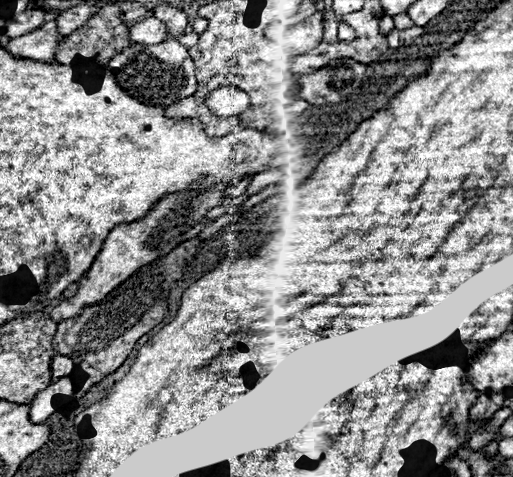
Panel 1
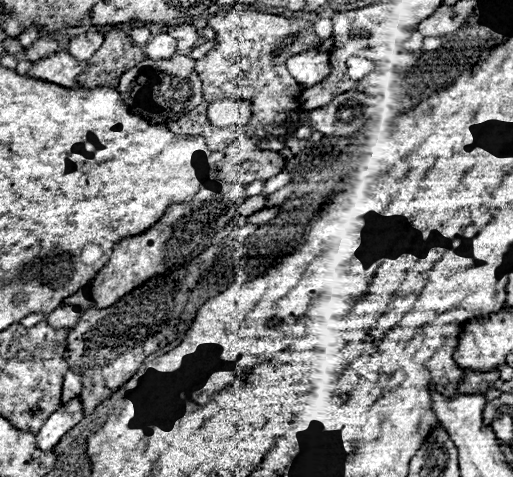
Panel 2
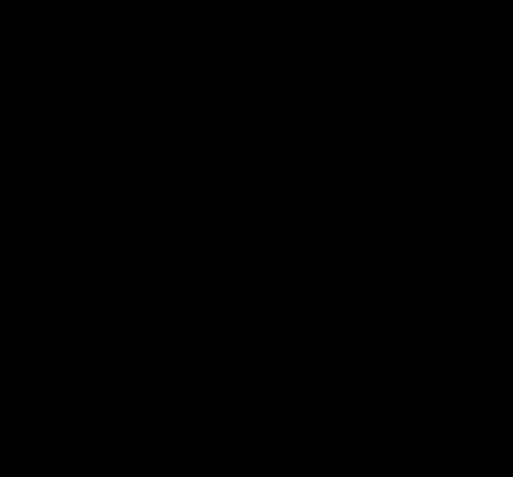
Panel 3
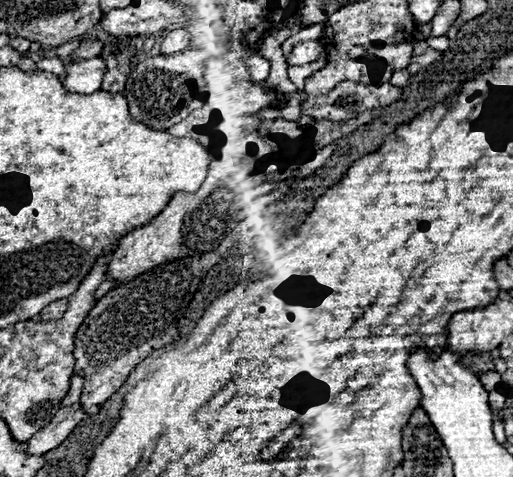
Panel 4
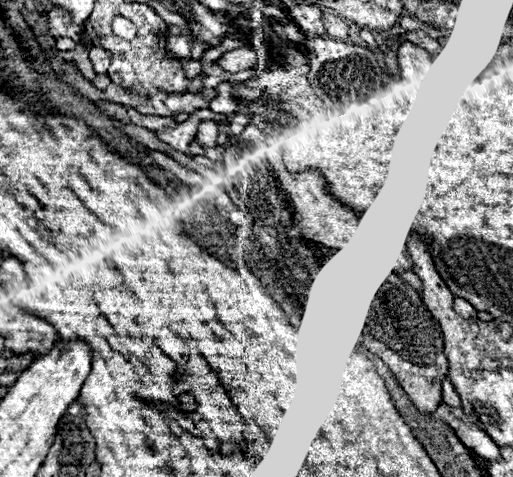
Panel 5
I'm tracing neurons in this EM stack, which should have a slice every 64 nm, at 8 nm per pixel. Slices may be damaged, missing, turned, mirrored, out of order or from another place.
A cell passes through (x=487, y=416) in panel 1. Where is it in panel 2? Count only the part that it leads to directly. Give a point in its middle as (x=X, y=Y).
(x=474, y=384)

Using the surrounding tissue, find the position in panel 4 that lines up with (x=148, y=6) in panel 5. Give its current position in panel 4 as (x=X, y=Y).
(x=344, y=10)

